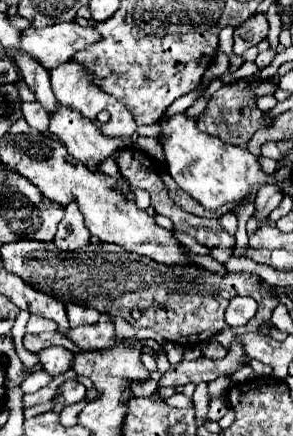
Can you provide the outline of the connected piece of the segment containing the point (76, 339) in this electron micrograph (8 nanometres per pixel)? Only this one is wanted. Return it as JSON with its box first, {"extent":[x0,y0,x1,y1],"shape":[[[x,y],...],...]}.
{"extent":[67,315,113,353],"shape":[[[103,315],[97,325],[85,325],[85,327],[71,329],[67,337],[81,349],[81,353],[87,353],[87,351],[101,349],[113,343],[113,325],[109,323],[107,315]]]}

